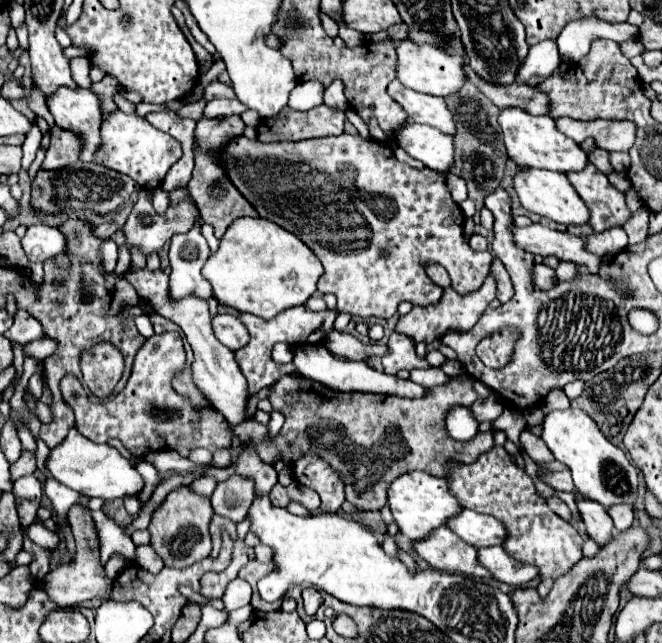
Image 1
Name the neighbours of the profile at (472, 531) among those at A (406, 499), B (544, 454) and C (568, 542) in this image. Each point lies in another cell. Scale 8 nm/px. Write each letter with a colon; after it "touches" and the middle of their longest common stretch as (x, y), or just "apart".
A: touches (454, 517)
B: apart
C: touches (493, 517)

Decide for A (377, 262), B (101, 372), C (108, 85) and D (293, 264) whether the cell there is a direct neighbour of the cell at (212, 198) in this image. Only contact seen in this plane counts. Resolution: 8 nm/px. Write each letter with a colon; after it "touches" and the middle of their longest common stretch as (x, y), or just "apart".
A: touches (231, 181)
B: apart
C: apart
D: touches (235, 220)

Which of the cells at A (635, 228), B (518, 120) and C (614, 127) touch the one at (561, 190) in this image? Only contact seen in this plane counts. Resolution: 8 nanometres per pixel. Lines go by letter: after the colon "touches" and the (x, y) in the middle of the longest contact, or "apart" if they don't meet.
A: apart
B: touches (543, 168)
C: apart

